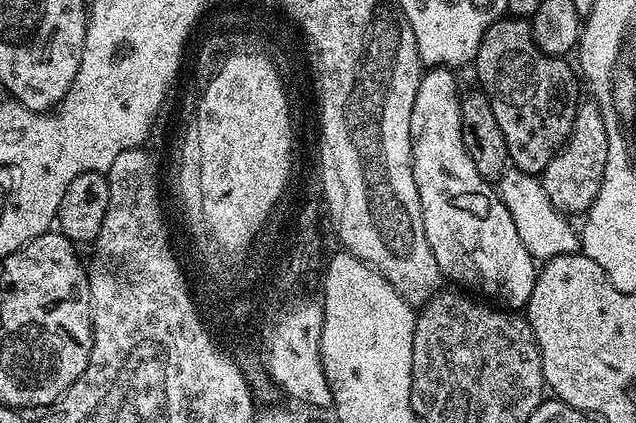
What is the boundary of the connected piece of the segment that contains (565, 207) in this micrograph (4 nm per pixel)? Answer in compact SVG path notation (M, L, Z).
M585 101L577 107L571 136L539 175L549 201L564 216L581 216L593 207L603 184L603 168L607 168L607 124L603 124L605 110L597 107L600 105L596 101Z

